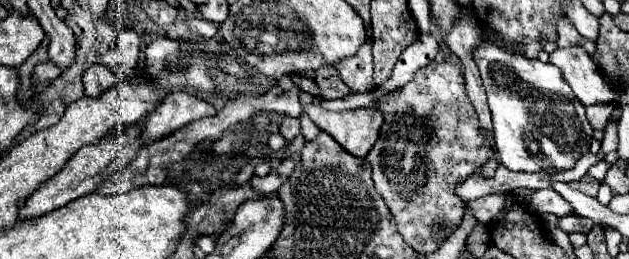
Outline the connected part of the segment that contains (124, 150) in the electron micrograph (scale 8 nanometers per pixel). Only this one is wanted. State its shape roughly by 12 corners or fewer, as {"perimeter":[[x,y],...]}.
{"perimeter":[[137,129],[81,147],[21,207],[43,217],[89,195],[139,151]]}

